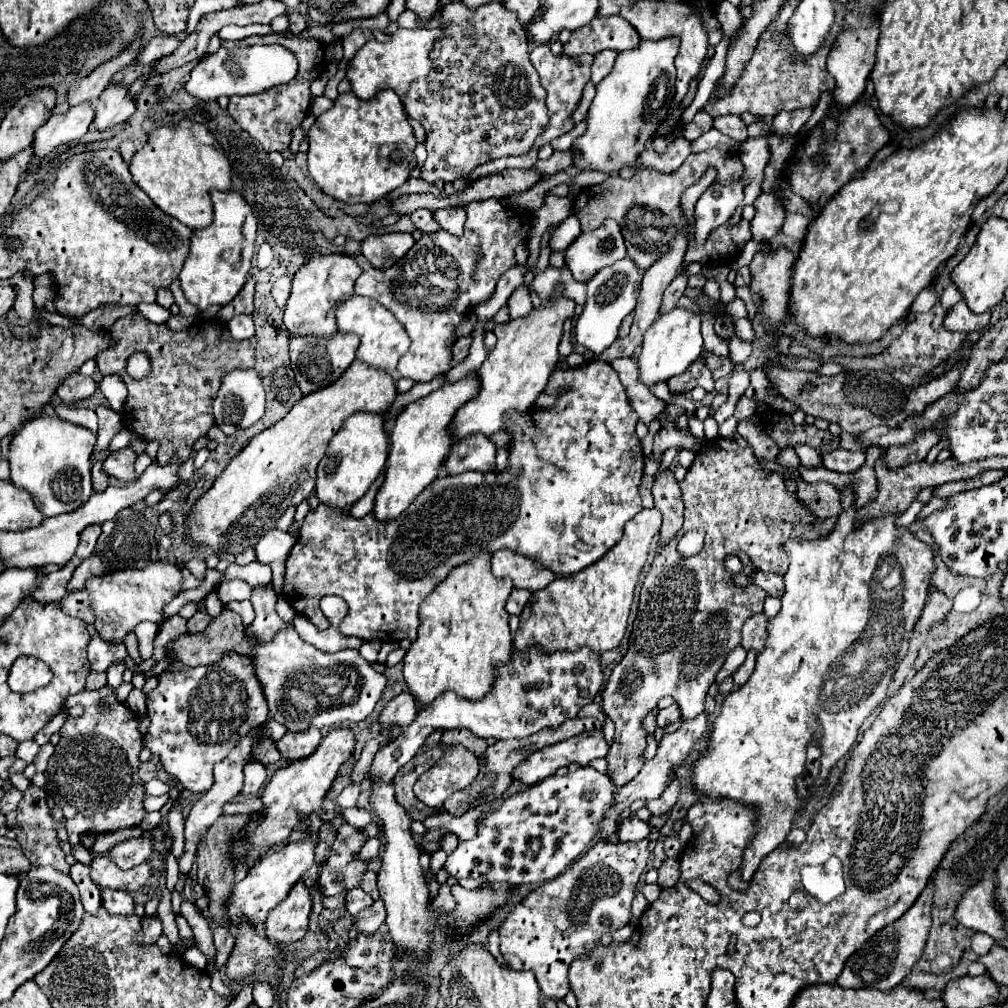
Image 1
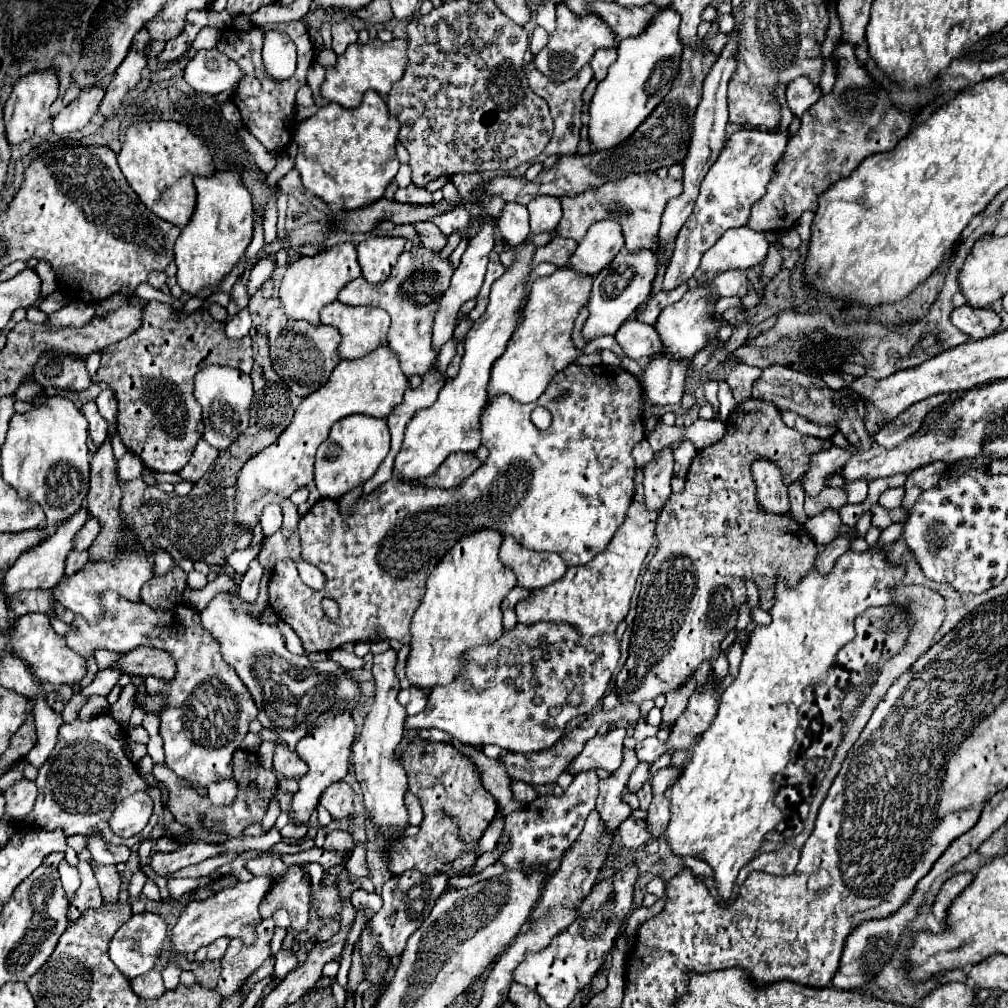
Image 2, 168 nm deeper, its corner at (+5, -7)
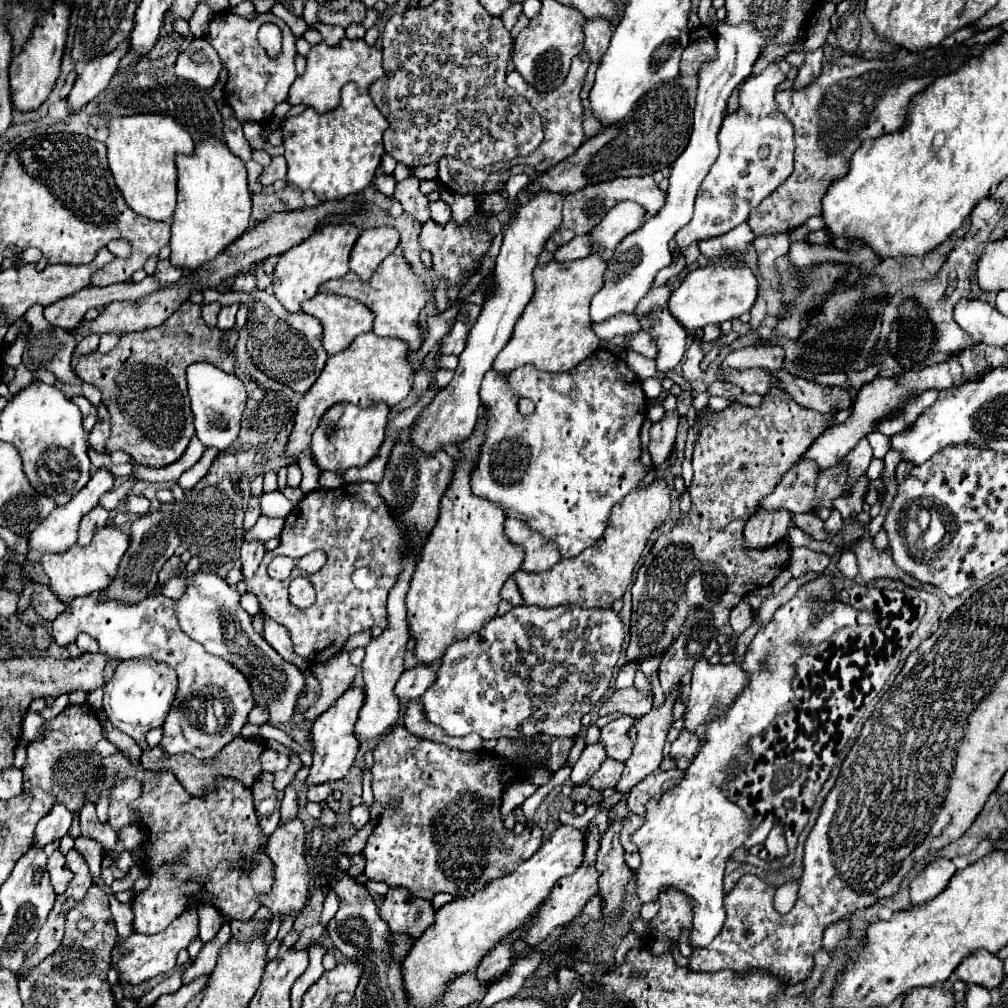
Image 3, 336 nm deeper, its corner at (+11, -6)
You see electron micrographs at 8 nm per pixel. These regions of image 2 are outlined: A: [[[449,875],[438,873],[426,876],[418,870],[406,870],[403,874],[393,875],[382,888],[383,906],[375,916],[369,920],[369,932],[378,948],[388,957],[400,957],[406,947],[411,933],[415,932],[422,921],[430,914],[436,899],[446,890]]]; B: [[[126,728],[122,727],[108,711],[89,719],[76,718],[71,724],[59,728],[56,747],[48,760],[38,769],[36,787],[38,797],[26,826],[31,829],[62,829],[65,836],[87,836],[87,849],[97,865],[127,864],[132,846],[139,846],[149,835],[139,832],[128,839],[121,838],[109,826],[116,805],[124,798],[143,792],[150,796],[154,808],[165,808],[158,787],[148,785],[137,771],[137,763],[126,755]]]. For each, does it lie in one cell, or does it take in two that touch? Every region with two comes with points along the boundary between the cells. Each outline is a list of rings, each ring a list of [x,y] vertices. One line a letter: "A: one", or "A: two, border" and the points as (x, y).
A: one
B: two, border (89, 837), (92, 833), (96, 832), (105, 841), (114, 844), (125, 844), (129, 848)

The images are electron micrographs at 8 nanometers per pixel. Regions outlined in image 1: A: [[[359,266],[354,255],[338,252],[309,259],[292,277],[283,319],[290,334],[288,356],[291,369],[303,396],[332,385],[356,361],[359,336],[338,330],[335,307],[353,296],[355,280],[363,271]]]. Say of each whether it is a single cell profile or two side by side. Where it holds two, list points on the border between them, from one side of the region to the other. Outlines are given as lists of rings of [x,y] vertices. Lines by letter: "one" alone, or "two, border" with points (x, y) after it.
A: two, border (337, 330), (328, 335), (316, 335), (313, 333), (290, 334)

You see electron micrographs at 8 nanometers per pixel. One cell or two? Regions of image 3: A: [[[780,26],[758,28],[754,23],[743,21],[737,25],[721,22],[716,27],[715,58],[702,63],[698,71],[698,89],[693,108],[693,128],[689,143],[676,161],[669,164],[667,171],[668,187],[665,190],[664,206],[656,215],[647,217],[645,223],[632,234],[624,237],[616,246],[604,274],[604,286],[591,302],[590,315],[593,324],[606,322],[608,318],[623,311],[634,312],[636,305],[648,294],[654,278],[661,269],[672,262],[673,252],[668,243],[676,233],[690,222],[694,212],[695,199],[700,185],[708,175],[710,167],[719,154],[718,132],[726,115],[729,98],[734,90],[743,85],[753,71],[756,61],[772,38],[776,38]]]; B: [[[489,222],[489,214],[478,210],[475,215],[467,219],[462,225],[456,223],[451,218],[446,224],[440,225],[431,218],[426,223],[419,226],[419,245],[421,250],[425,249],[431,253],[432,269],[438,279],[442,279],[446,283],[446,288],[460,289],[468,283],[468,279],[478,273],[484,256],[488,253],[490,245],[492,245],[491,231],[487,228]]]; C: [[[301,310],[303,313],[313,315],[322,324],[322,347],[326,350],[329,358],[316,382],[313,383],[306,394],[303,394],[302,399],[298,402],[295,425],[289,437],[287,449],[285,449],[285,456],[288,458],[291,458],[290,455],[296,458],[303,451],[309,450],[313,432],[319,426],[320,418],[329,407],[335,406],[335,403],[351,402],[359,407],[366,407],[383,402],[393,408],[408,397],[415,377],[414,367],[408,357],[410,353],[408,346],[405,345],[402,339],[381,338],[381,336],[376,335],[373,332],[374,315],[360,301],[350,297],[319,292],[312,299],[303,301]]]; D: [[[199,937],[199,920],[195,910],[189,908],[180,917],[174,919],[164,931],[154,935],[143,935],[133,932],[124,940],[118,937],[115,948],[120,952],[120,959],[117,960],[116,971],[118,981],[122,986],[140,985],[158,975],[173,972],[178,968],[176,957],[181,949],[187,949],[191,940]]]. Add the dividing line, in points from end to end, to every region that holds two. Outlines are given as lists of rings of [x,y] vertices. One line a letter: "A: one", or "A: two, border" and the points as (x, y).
A: one
B: one
C: two, border (372, 332), (361, 333), (348, 346), (329, 356)
D: one

